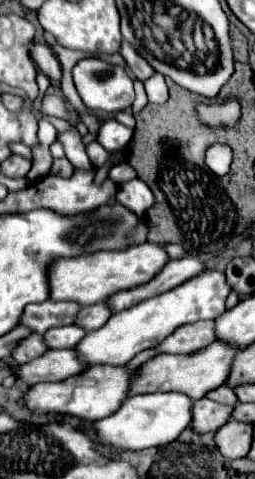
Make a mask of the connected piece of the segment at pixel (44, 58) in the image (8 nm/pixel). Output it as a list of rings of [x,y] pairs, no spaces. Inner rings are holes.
[[[29,42],[29,54],[33,58],[33,62],[37,64],[37,68],[47,74],[53,82],[61,80],[61,64],[55,56],[55,52],[45,44],[45,42]]]

